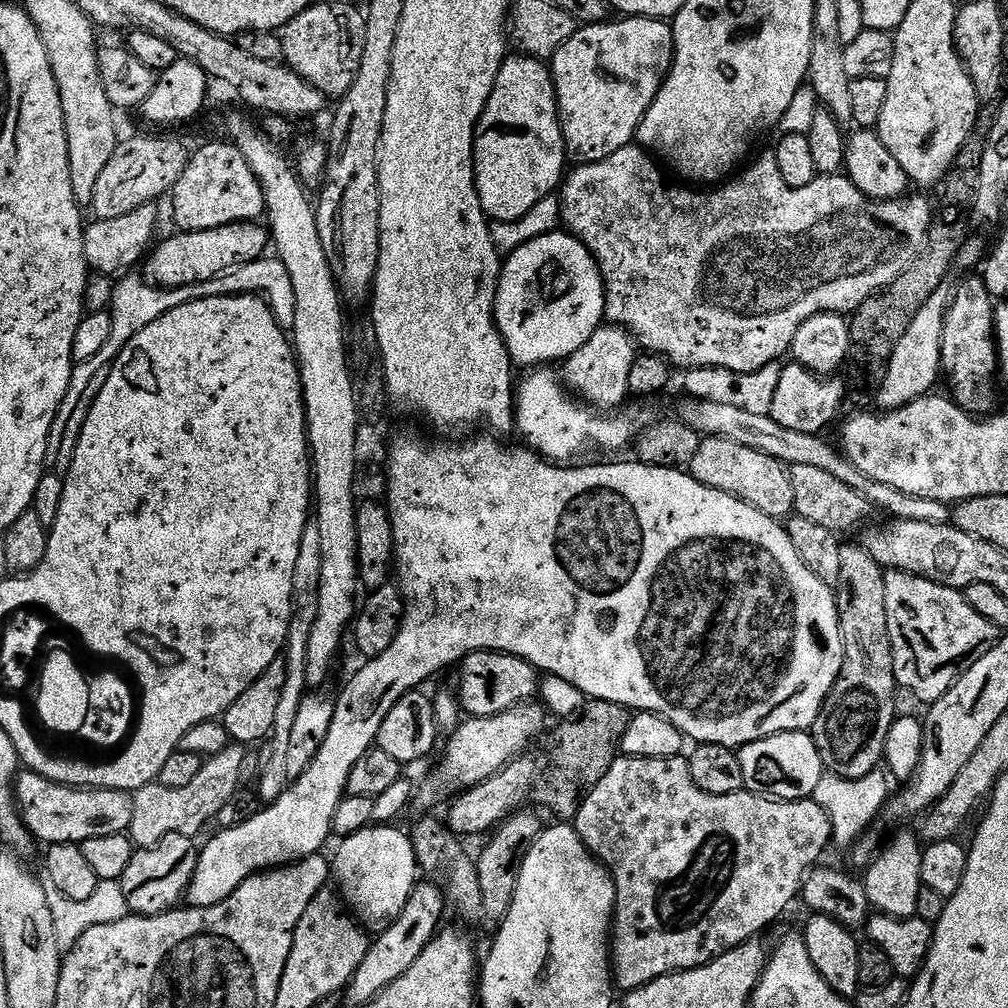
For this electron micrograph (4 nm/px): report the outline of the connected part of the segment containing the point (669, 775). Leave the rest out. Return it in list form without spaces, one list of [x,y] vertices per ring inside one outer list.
[[[621,755],[606,770],[602,782],[590,790],[590,794],[582,802],[574,821],[576,833],[588,847],[589,852],[608,869],[616,887],[616,911],[610,933],[610,959],[614,973],[614,984],[617,989],[631,990],[646,986],[652,980],[669,976],[671,972],[685,972],[687,968],[697,968],[709,964],[716,956],[737,948],[748,940],[757,939],[763,928],[768,928],[788,907],[792,899],[802,892],[804,877],[810,869],[817,865],[820,855],[832,844],[832,827],[828,815],[814,798],[806,800],[774,800],[770,796],[758,796],[755,792],[742,791],[734,794],[718,794],[711,796],[698,786],[694,786],[694,778],[690,778],[688,761],[683,755],[670,758],[638,758]]]

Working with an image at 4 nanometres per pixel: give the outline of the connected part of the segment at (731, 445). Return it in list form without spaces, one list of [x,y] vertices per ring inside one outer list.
[[[713,436],[701,439],[698,454],[694,454],[690,465],[690,474],[698,482],[714,490],[722,490],[762,510],[762,514],[773,516],[775,520],[783,521],[793,515],[794,488],[791,471],[780,461],[766,454],[758,454],[758,450],[738,446],[738,442],[726,442],[726,438]]]

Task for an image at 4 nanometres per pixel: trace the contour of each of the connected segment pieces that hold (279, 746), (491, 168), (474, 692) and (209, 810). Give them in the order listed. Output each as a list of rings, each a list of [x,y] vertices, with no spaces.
[[[310,522],[302,534],[302,546],[298,546],[298,563],[294,566],[294,594],[292,595],[292,621],[288,642],[282,653],[286,666],[286,684],[282,686],[282,698],[274,718],[274,730],[270,737],[270,760],[261,767],[254,788],[265,805],[273,804],[290,783],[286,770],[286,750],[290,747],[290,733],[298,715],[298,706],[309,687],[306,678],[306,658],[310,646],[310,630],[314,630],[314,618],[318,616],[318,590],[322,590],[322,538],[318,538],[318,526]]]
[[[509,55],[498,70],[494,90],[490,90],[490,98],[476,124],[476,137],[472,143],[478,198],[485,216],[492,222],[522,218],[522,214],[534,210],[542,198],[553,195],[566,176],[564,135],[560,129],[560,114],[556,111],[556,87],[552,85],[549,65],[535,56],[515,55]]]
[[[469,652],[460,661],[458,671],[460,671],[458,699],[461,709],[469,717],[493,716],[535,697],[532,695],[536,692],[537,669],[517,656],[505,652]]]
[[[229,743],[226,750],[217,756],[209,756],[201,763],[198,778],[190,782],[190,786],[167,788],[158,782],[142,786],[132,796],[134,818],[130,818],[127,835],[132,837],[132,843],[137,849],[149,848],[170,834],[182,834],[195,837],[196,831],[204,823],[215,821],[218,810],[228,801],[242,784],[240,771],[245,749],[241,745]]]

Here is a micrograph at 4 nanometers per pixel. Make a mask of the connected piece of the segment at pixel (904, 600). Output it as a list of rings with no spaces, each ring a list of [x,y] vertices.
[[[888,570],[884,573],[884,597],[886,630],[890,638],[896,683],[903,691],[905,688],[906,691],[913,692],[924,706],[931,706],[941,700],[959,680],[960,673],[973,660],[989,652],[998,639],[998,629],[986,622],[986,618],[982,618],[982,614],[978,614],[978,610],[974,610],[970,602],[966,602],[963,591],[955,588],[935,584],[909,572]]]

